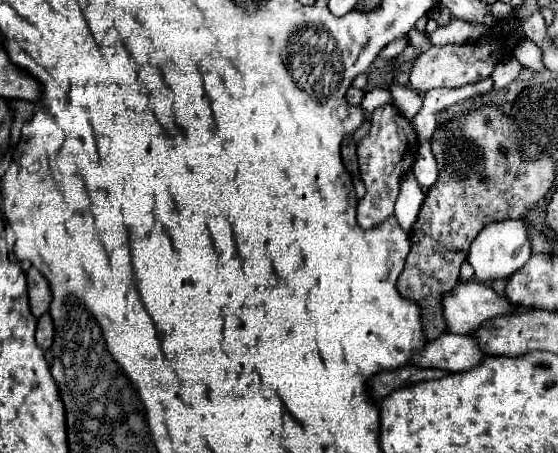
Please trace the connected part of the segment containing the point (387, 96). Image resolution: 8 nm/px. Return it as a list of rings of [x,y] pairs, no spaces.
[[[373,89],[373,91],[367,91],[361,107],[365,111],[375,111],[377,107],[383,107],[383,105],[393,105],[393,95],[387,91],[387,89]]]

